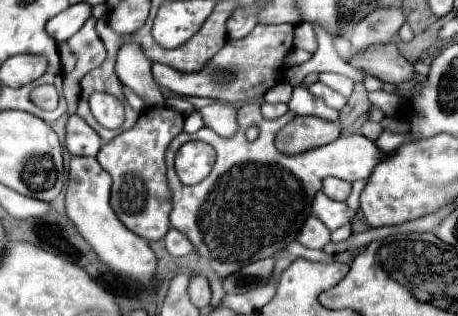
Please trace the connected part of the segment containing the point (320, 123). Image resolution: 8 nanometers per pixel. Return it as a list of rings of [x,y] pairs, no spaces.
[[[296,116],[276,136],[276,148],[284,154],[300,154],[316,146],[334,142],[342,132],[340,122],[320,120],[318,116]]]

